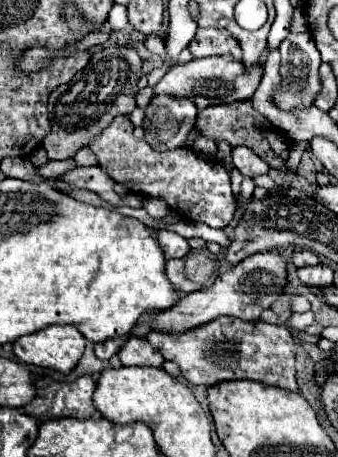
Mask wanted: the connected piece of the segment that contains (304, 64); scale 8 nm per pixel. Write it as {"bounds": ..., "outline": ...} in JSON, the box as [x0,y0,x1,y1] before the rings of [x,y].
{"bounds":[275,32,321,110],"outline":[[[309,32],[289,34],[281,42],[279,52],[281,52],[281,78],[283,78],[283,86],[275,94],[277,106],[281,110],[293,110],[293,108],[299,108],[299,106],[311,106],[315,96],[321,90],[321,82],[319,82],[321,56],[317,52],[317,46],[313,44],[313,36],[309,36]]]}

